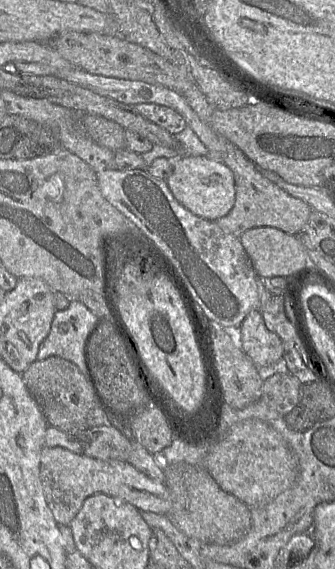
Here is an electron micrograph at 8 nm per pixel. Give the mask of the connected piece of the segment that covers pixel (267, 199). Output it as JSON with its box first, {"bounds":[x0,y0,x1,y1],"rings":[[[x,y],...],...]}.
{"bounds":[215,140,313,237],"rings":[[[228,140],[224,164],[233,172],[236,189],[234,207],[226,216],[215,221],[225,233],[240,237],[246,230],[254,227],[274,227],[291,235],[297,235],[303,230],[313,211],[310,205],[291,196],[263,176],[256,165]]]}

